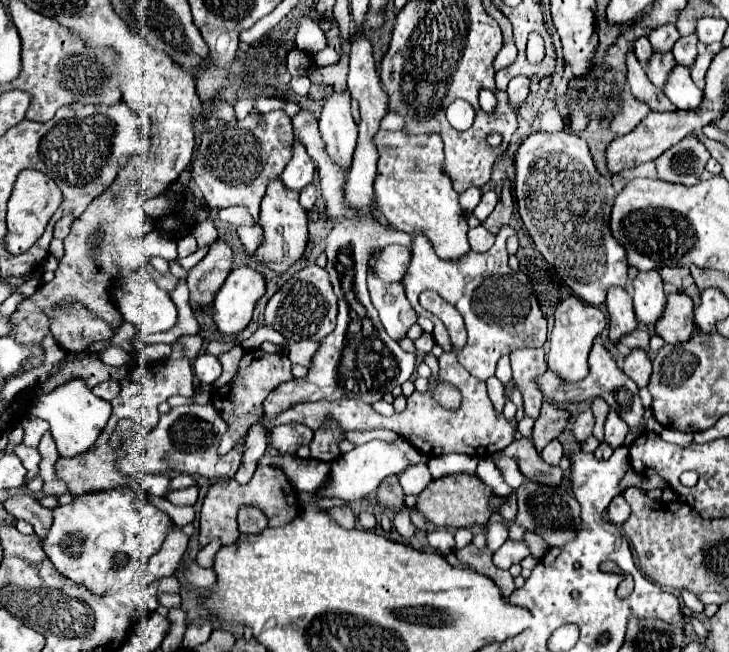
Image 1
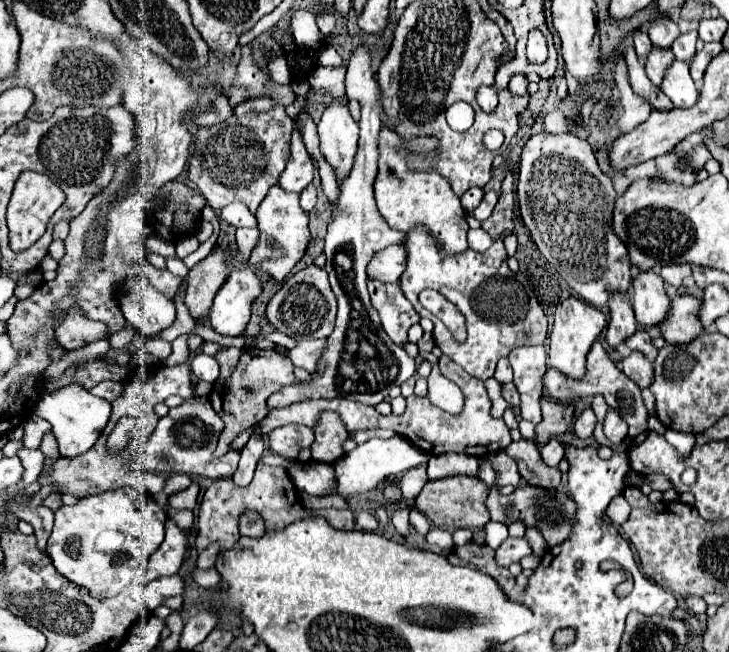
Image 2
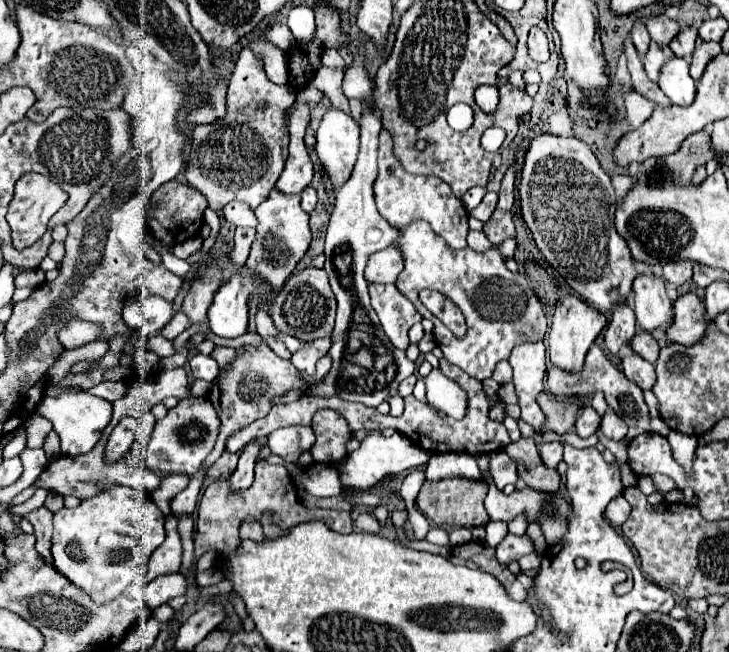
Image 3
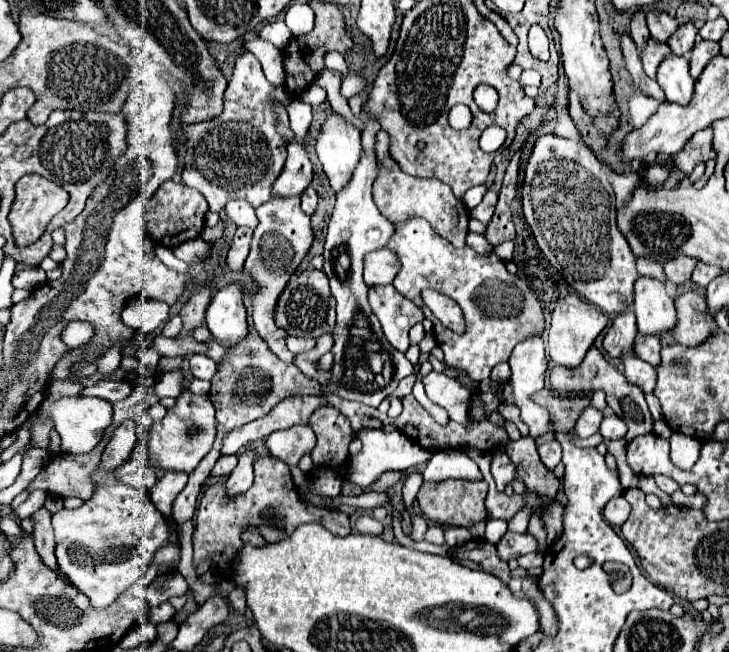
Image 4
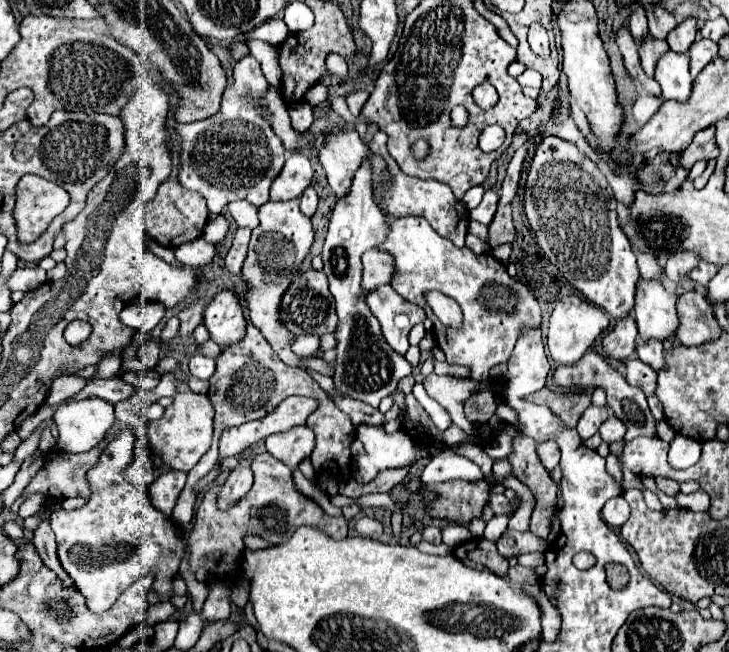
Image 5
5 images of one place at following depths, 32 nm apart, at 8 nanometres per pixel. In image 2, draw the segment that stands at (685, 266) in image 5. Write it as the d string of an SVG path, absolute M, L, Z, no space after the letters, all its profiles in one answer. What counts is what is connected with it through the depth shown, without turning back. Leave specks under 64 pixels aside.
M690 264L666 266L666 268L662 268L660 276L662 276L662 280L664 280L664 282L668 282L668 284L672 284L672 286L680 288L680 286L682 286L682 280L684 280L686 276L690 276Z

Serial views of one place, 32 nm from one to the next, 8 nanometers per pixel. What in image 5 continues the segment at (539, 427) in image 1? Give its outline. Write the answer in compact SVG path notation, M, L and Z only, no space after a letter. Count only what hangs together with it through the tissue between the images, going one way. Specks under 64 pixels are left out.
M542 388L534 392L534 404L544 404L548 406L562 422L562 426L574 428L582 412L590 406L590 396L588 394L560 394L550 388Z

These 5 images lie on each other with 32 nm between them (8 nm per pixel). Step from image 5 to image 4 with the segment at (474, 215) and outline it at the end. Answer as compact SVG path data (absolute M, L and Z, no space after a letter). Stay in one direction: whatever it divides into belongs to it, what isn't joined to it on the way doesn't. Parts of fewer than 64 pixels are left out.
M488 190L486 196L484 196L484 200L474 210L470 210L470 216L476 218L476 220L480 220L482 224L488 224L490 218L492 218L492 214L494 214L496 202L498 202L498 194L492 192L492 190Z

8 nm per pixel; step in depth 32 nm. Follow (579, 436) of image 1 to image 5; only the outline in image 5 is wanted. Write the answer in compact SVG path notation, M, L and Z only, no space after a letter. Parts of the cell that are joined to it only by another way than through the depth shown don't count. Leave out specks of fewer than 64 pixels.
M588 406L588 408L584 410L584 414L580 416L580 420L578 420L578 426L576 426L580 438L586 440L586 438L594 436L594 434L598 432L600 424L602 424L606 418L608 418L608 408Z

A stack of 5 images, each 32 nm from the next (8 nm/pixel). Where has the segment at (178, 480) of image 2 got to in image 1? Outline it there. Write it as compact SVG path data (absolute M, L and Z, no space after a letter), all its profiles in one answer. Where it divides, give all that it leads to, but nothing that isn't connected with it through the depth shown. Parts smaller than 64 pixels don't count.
M178 474L178 476L174 476L172 480L170 480L170 490L176 490L176 488L190 488L190 486L196 486L198 482L192 478L192 476L188 476L188 474Z

